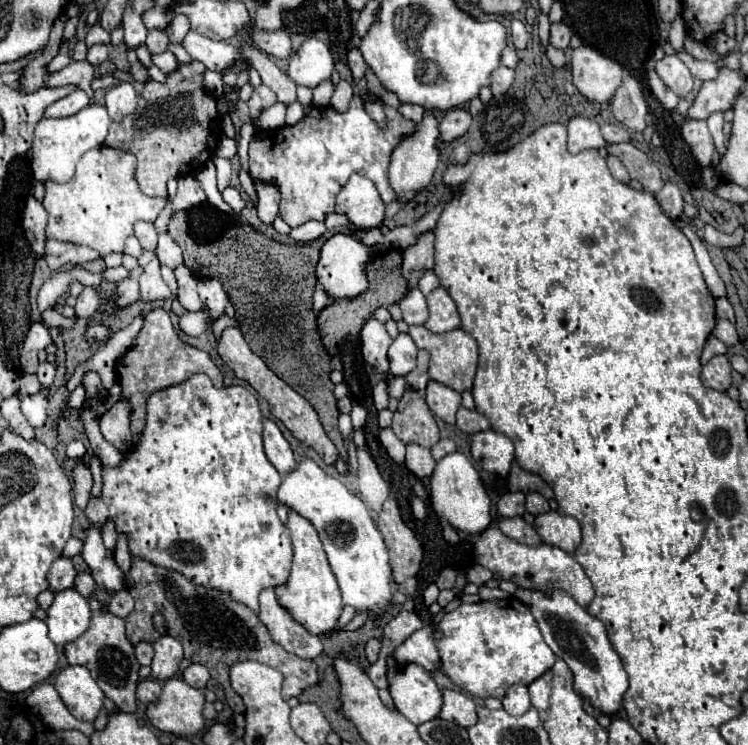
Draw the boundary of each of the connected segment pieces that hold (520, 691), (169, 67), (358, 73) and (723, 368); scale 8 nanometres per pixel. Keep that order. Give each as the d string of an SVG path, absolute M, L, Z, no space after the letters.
M511 686L505 694L505 700L503 700L503 708L513 714L513 716L519 716L519 714L525 714L529 708L531 708L531 698L529 698L529 690L527 686Z
M161 52L161 54L153 54L151 56L153 64L163 70L163 72L173 72L175 66L177 66L177 58L171 54L171 52Z
M357 48L349 50L349 56L347 56L347 64L349 64L351 72L353 72L353 80L355 80L355 82L359 82L359 80L365 76L367 64L365 64L365 60L363 60L363 56L361 56L361 52L359 52Z
M715 356L705 364L701 382L713 390L727 390L731 386L731 364L727 356Z

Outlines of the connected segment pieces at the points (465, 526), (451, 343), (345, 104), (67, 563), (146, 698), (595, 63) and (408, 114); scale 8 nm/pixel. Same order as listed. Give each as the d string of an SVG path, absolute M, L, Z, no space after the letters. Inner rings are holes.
M461 452L447 454L437 462L437 468L431 476L431 504L441 518L467 534L479 534L491 524L491 500L479 478L479 472Z
M409 326L408 334L413 338L418 348L424 348L431 352L431 364L429 364L429 376L435 382L441 382L457 392L471 390L475 368L477 368L477 342L475 338L465 332L463 328L455 328L443 334L429 332L424 326Z
M341 80L337 86L335 86L335 92L331 96L331 102L329 102L329 108L337 110L337 112L345 112L349 108L349 102L351 102L351 96L353 96L353 88L349 82Z
M59 556L59 558L53 562L53 566L51 566L49 574L47 574L49 584L51 584L49 588L51 588L53 592L65 590L65 588L73 588L75 576L77 576L77 570L75 570L71 558Z
M145 678L139 682L137 686L137 698L143 702L143 704L149 704L149 702L155 702L161 694L161 682L157 680L151 680L151 678Z
M587 46L573 50L571 72L577 90L587 100L601 104L611 102L613 92L621 86L623 80L623 68L615 60L609 60Z
M401 104L401 106L399 106L399 112L401 112L405 118L413 120L415 124L419 124L419 122L423 120L425 108L423 108L423 106L415 106L415 104Z

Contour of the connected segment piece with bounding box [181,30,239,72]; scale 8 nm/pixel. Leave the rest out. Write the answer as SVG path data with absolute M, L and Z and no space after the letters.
M193 30L183 38L181 46L189 52L193 60L203 62L209 70L215 70L215 72L221 72L223 68L227 68L239 58L237 48L231 46L229 42L217 42Z

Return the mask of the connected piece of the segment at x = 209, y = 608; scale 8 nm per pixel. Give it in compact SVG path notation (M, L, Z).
M131 556L131 568L125 574L127 590L135 598L133 612L125 618L127 626L127 638L131 644L137 642L155 642L161 632L153 624L153 616L161 614L167 622L167 634L181 640L185 648L185 658L191 658L191 662L203 664L209 668L209 674L225 688L227 704L235 714L245 712L245 704L237 692L233 692L229 684L229 668L241 660L255 660L261 664L267 664L271 668L277 668L283 674L283 698L289 700L291 696L299 696L305 688L317 684L319 674L313 660L299 658L295 654L285 652L279 644L273 642L269 630L265 624L257 618L255 612L251 612L245 604L235 602L229 594L213 588L195 586L191 596L183 596L187 592L185 578L171 580L171 570L155 566L139 556Z

